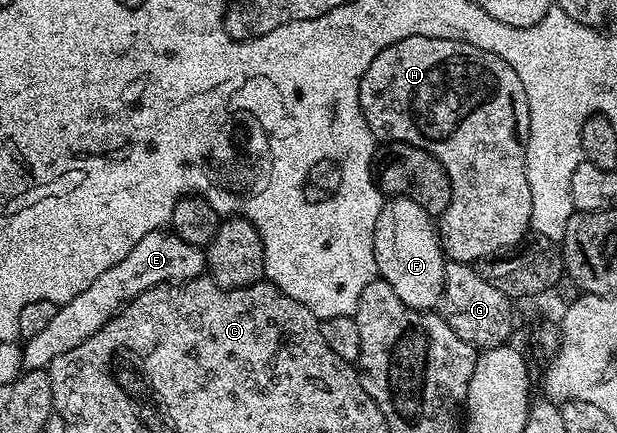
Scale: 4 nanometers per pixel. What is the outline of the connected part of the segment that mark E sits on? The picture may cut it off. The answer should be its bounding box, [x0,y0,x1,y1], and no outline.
[21,229,206,371]

